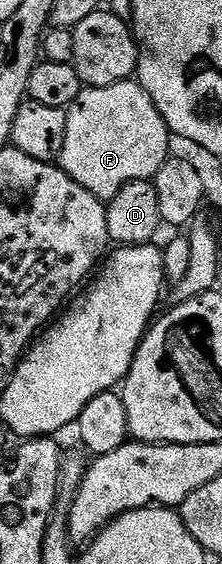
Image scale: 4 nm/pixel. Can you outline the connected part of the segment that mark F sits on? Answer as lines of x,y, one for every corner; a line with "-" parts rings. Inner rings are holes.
129,79
110,87
81,88
78,99
68,108
66,143
62,143
61,169
74,183
105,203
122,187
135,181
152,181
170,156
170,134
158,107
139,81

